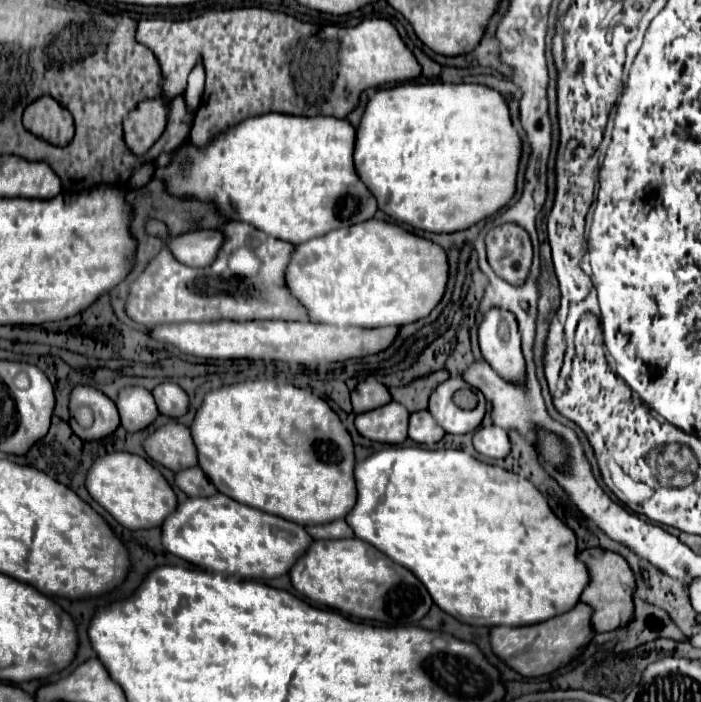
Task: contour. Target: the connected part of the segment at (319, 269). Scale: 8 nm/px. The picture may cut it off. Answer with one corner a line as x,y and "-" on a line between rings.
366,220
308,240
296,246
290,264
284,270
284,282
290,294
306,308
308,322
358,328
402,326
428,316
432,308
440,302
446,288
446,280
446,252
438,244
414,236
398,224
390,224
384,220

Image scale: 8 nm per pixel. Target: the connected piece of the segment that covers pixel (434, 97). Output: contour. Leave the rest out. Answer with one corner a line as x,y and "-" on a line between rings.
430,82
426,84
398,84
386,90
376,90
368,96
368,104
356,126
356,142
354,142
354,168
366,188
374,194
378,208
398,224
408,224
412,228
424,232
458,232
470,228
472,224
480,222
482,218
492,216
498,212
516,190
516,174
518,174
518,160
520,160
520,136
510,122
508,104
500,92
474,83
443,83

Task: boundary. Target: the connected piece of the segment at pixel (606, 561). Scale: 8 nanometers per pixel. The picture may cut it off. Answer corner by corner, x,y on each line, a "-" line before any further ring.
586,548
578,552
578,560
586,564
590,582
586,590
580,596
580,602
588,604
592,608
592,628
594,632
610,632
616,630
618,626
624,626
634,612
632,606
632,592
634,592
634,574
626,560
614,552
602,550
602,548

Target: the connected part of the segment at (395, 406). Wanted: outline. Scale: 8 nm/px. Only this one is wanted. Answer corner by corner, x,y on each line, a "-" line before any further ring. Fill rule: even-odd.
388,402
386,406
358,414
354,424
356,430
368,440
384,444
402,444
408,438
408,416
410,412
402,404

